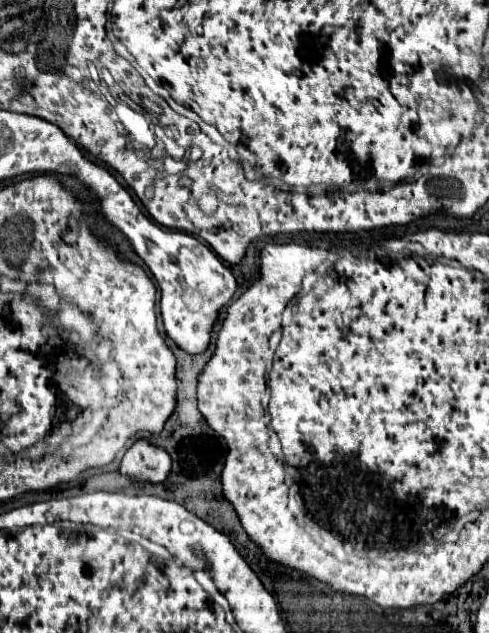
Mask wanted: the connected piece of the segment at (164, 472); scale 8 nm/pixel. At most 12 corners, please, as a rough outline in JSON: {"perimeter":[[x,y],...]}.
{"perimeter":[[148,439],[124,453],[120,471],[162,483],[170,455]]}

